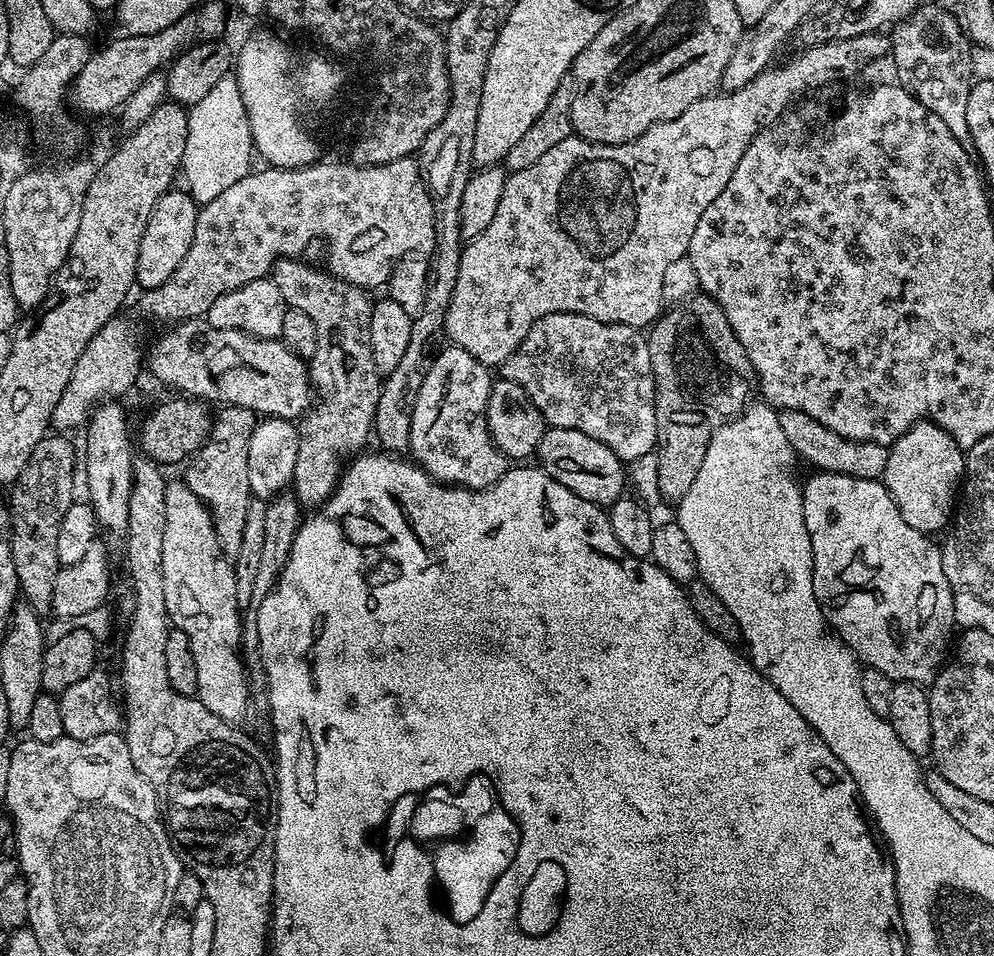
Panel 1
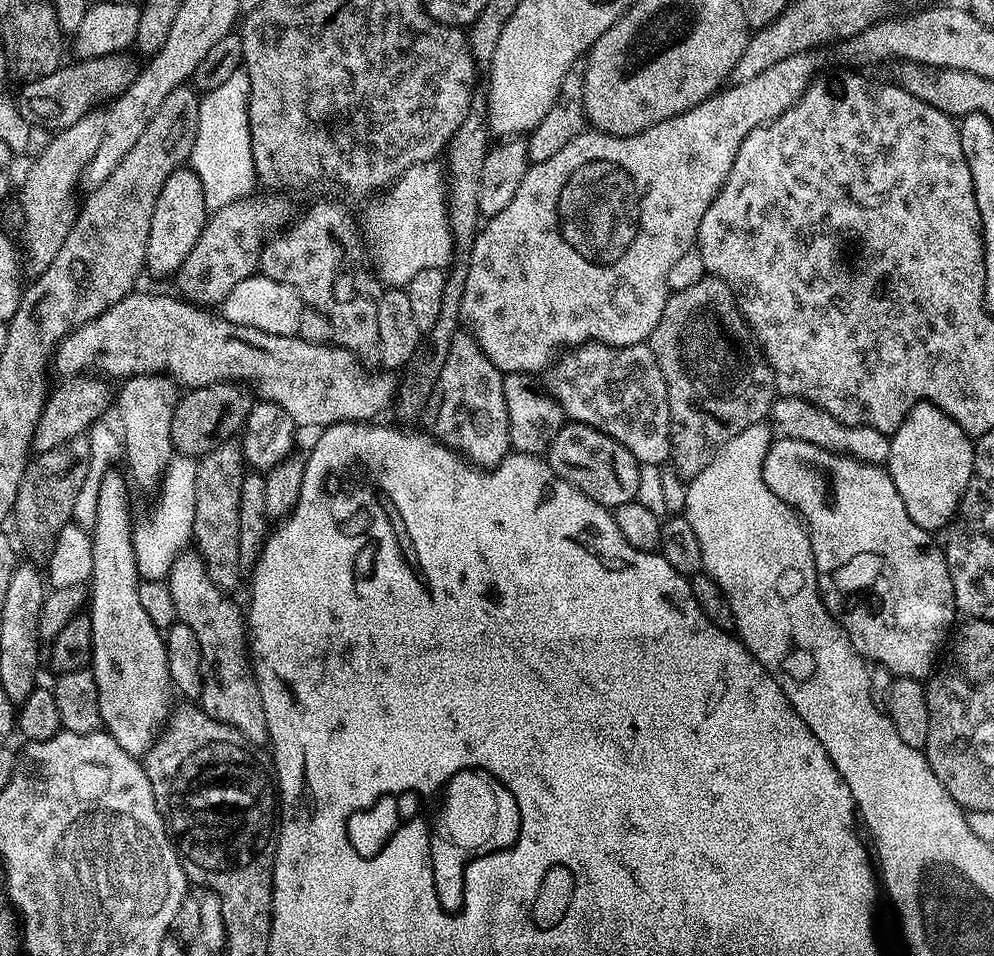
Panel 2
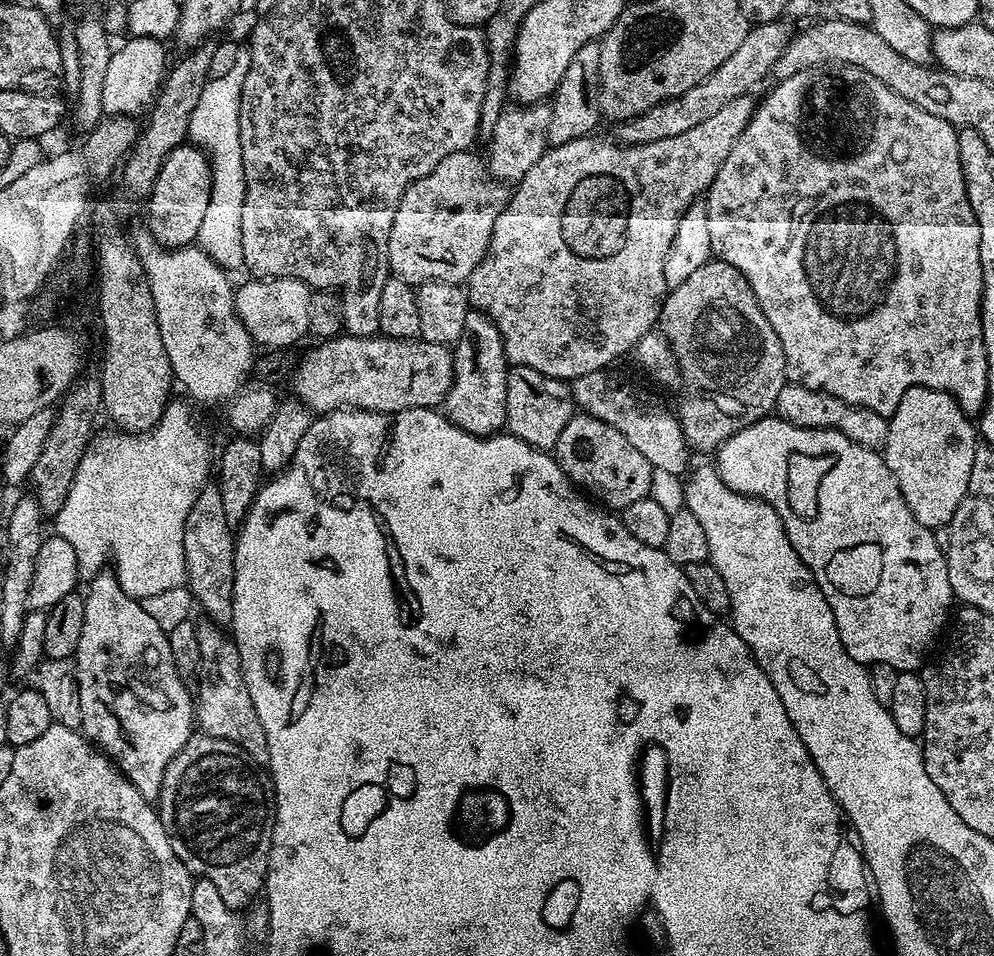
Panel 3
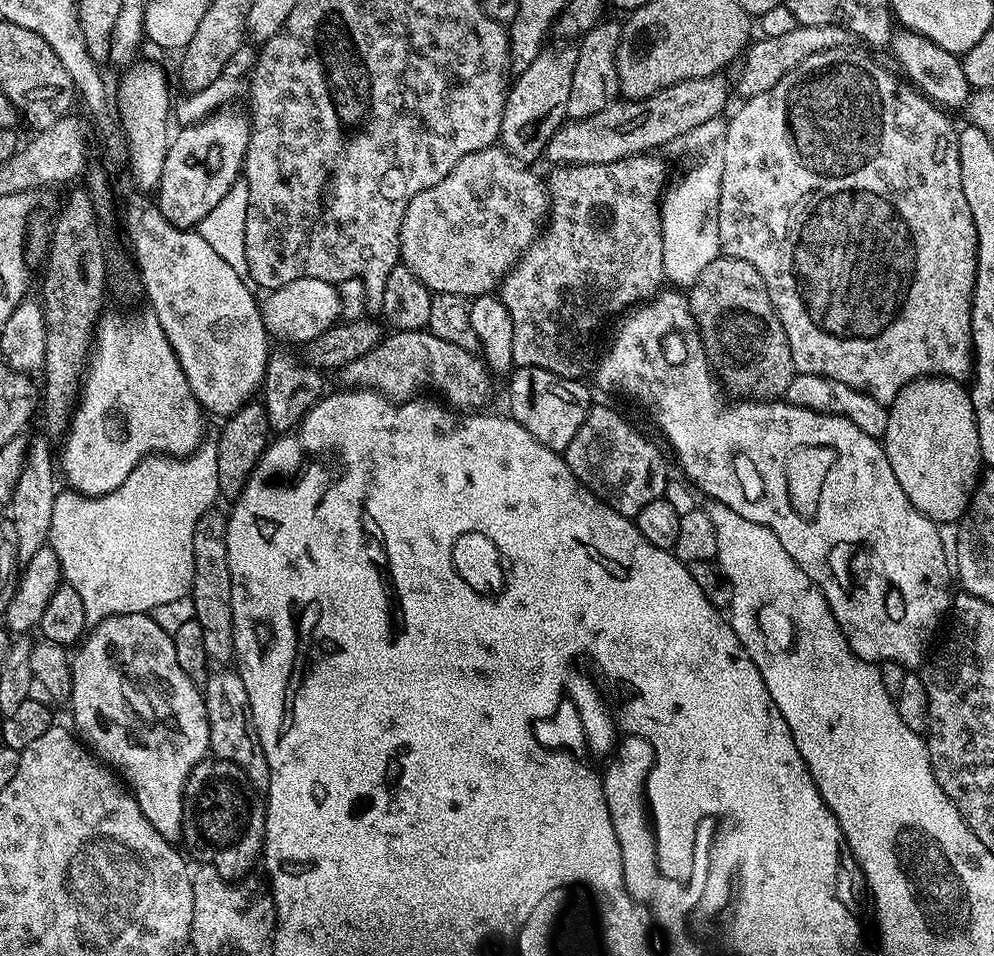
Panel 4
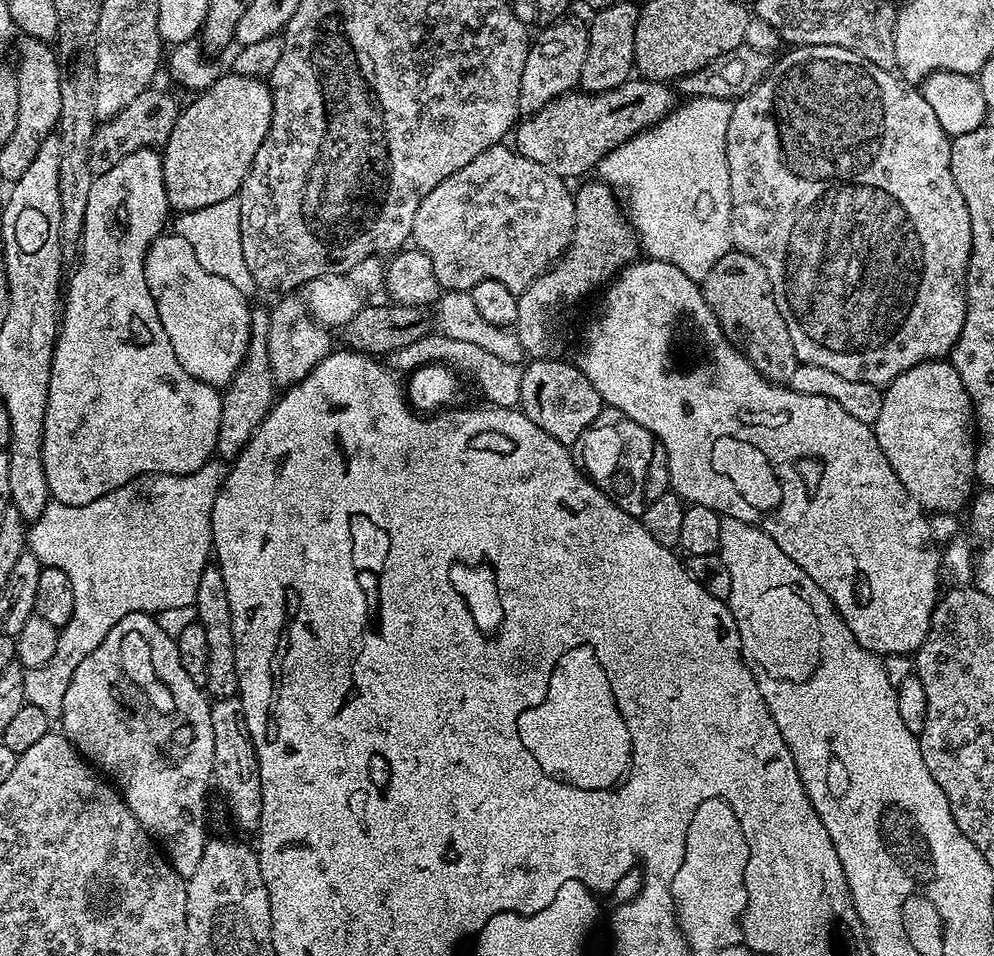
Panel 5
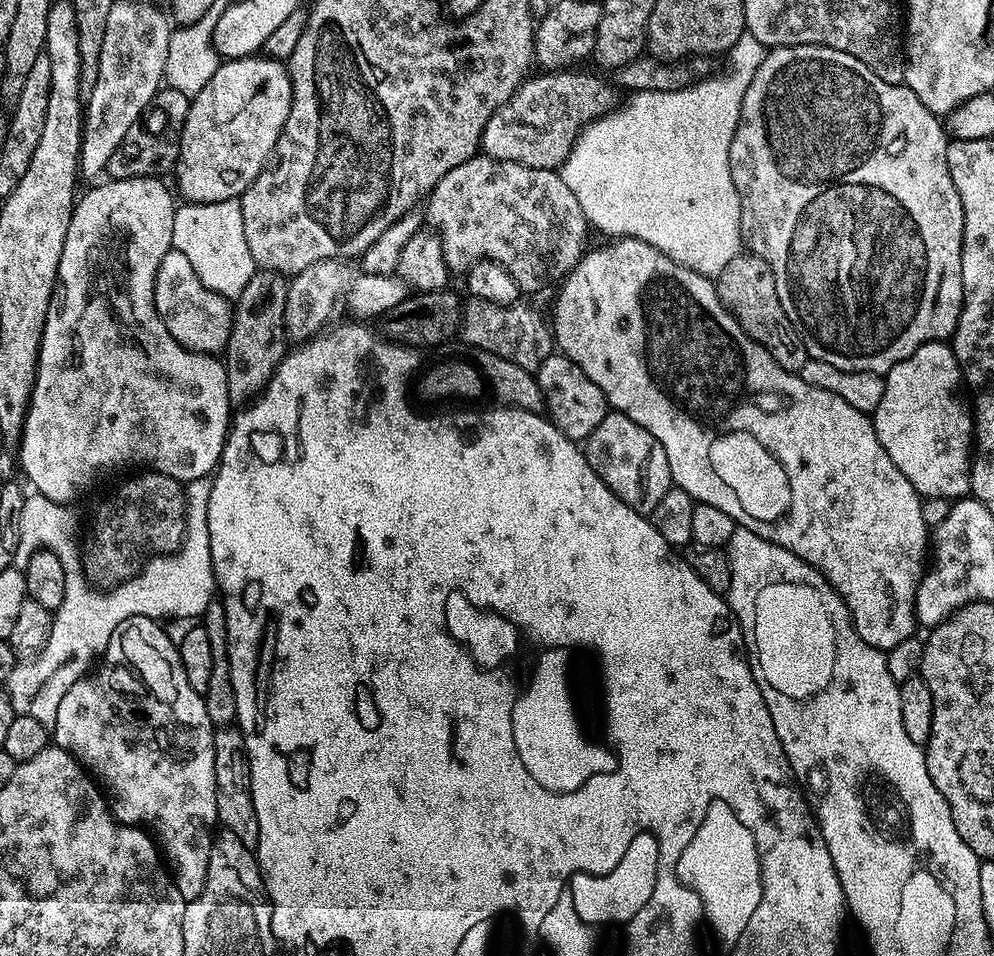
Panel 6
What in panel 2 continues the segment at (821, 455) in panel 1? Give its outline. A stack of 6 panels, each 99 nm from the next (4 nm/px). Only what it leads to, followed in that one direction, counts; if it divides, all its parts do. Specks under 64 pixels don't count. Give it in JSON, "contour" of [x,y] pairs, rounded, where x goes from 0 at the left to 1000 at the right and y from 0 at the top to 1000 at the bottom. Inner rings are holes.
{"contour":[[[785,414],[777,422],[775,444],[790,460],[815,462],[819,467],[827,467],[846,477],[858,477],[860,481],[866,481],[869,485],[892,486],[895,475],[894,453],[884,452],[875,446],[847,441],[843,437],[839,437],[839,433],[819,425],[814,418],[798,414]]]}

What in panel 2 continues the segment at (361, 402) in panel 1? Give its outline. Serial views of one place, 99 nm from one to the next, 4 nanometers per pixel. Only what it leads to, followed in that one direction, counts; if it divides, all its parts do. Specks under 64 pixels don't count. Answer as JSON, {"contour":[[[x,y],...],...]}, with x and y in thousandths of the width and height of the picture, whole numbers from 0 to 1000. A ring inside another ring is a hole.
{"contour":[[[334,209],[312,214],[297,230],[298,227],[261,260],[261,288],[294,300],[307,320],[330,332],[333,355],[341,363],[370,379],[382,367],[380,316],[384,298],[368,275],[368,260],[359,231],[357,234],[349,220]]]}

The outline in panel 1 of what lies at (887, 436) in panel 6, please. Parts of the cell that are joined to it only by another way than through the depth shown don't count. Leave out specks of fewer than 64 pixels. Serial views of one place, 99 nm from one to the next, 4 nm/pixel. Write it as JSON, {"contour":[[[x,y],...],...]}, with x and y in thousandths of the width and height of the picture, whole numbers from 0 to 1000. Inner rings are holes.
{"contour":[[[925,439],[911,450],[911,454],[904,456],[900,464],[896,465],[887,505],[892,508],[893,516],[899,521],[907,542],[911,542],[911,547],[920,550],[920,554],[931,559],[943,559],[942,556],[946,555],[949,558],[955,551],[964,527],[971,484],[971,470],[966,469],[964,462],[960,462],[960,458],[952,454],[952,450],[948,450],[936,439]]]}

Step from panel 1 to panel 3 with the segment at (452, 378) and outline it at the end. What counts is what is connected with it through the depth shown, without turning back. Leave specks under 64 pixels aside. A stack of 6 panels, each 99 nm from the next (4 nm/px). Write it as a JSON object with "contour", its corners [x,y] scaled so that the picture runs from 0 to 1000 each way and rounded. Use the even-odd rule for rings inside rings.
{"contour":[[[473,324],[469,328],[467,351],[457,364],[457,401],[445,419],[453,441],[478,456],[497,456],[509,444],[509,406],[513,378],[507,368],[507,355],[490,326]]]}

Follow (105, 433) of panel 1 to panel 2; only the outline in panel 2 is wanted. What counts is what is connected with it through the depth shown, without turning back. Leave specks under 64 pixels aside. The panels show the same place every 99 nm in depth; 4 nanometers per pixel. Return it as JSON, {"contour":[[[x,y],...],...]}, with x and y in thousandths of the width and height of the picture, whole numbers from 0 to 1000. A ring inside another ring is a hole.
{"contour":[[[106,496],[101,501],[101,512],[97,522],[97,545],[93,547],[91,553],[93,605],[91,608],[91,631],[87,636],[87,643],[91,646],[91,655],[93,656],[91,702],[99,724],[99,747],[104,765],[108,766],[111,772],[115,772],[115,776],[127,789],[141,793],[152,782],[153,775],[164,763],[171,748],[169,735],[172,734],[173,728],[175,729],[175,721],[162,658],[157,658],[152,642],[145,637],[145,632],[141,629],[140,621],[137,620],[139,599],[137,597],[137,582],[133,574],[135,544],[134,541],[129,541],[129,517],[125,513],[126,499],[113,497]]]}

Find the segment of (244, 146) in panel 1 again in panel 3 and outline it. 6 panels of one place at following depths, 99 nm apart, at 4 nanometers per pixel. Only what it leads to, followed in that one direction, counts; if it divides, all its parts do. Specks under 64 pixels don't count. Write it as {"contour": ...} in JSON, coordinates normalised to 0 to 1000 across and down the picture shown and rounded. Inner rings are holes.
{"contour":[[[239,61],[232,74],[221,81],[212,81],[203,94],[199,111],[189,133],[190,143],[210,159],[213,168],[213,197],[207,228],[203,228],[200,254],[214,272],[222,277],[241,276],[243,272],[243,222],[246,215],[247,190],[242,165],[242,100],[253,62]]]}

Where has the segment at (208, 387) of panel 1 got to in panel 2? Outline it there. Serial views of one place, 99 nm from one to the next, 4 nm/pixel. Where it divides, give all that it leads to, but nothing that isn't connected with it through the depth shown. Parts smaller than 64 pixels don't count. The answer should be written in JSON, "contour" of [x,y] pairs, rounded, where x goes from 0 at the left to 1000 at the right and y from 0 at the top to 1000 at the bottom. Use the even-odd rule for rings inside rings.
{"contour":[[[134,303],[111,324],[99,328],[91,337],[74,344],[69,351],[63,351],[54,365],[54,381],[61,394],[71,395],[86,391],[100,391],[102,394],[147,393],[164,391],[178,403],[192,408],[208,402],[225,399],[240,400],[242,403],[255,402],[257,413],[263,419],[278,423],[294,438],[295,445],[325,450],[334,444],[353,444],[355,441],[374,441],[381,431],[395,426],[398,417],[398,397],[393,388],[369,389],[363,378],[349,364],[308,358],[301,351],[281,351],[256,345],[252,341],[239,341],[226,335],[224,329],[212,331],[212,325],[198,320],[184,312],[156,310],[153,305]]]}

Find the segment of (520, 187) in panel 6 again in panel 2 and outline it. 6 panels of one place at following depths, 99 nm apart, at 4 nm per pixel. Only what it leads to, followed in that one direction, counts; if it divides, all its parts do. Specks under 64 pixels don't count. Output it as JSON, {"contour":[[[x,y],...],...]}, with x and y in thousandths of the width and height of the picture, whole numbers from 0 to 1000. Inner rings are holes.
{"contour":[[[436,169],[412,174],[412,178],[390,194],[385,203],[379,204],[366,222],[364,254],[372,279],[383,298],[406,301],[412,291],[424,282],[447,282],[456,275],[457,256],[451,236],[449,180],[441,173]]]}

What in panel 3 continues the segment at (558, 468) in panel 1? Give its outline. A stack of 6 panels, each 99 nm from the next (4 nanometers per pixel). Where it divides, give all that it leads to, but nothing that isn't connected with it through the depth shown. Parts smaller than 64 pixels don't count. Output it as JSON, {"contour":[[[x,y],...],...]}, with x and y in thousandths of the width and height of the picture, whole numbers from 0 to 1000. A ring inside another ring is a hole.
{"contour":[[[577,433],[569,450],[565,450],[565,458],[561,458],[557,477],[580,512],[595,517],[613,532],[627,533],[634,525],[653,522],[656,484],[621,448],[601,436]]]}

